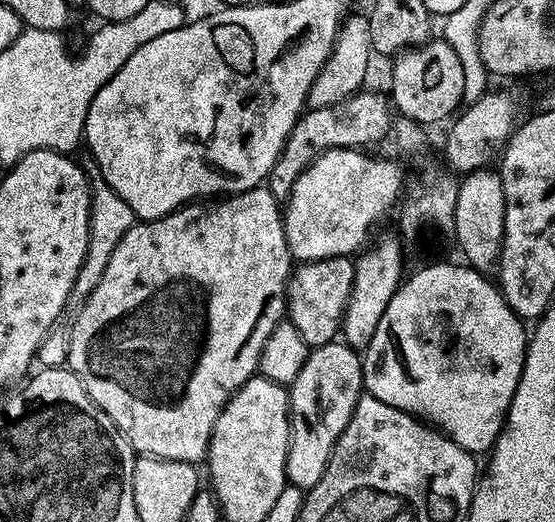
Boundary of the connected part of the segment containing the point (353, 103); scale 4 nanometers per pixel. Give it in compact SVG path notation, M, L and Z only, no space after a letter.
M357 92L337 106L305 109L300 115L266 179L268 191L276 199L287 200L294 188L294 180L298 180L298 176L302 176L302 172L306 172L309 164L320 154L328 150L368 148L371 142L380 142L384 137L389 137L394 121L389 99L385 95L383 98L380 94L364 93Z

